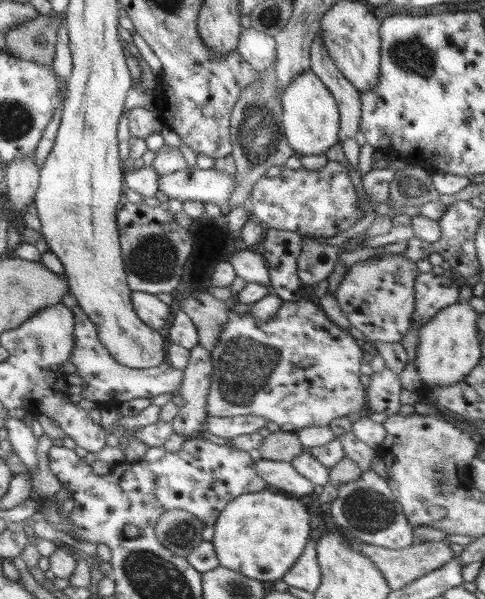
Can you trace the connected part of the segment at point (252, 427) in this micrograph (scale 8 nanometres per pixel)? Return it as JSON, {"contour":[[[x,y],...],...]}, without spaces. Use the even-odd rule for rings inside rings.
{"contour":[[[209,416],[204,424],[205,430],[221,436],[221,438],[235,438],[242,434],[251,434],[258,432],[259,428],[267,426],[267,419],[257,416],[237,416],[220,418],[217,416]]]}

